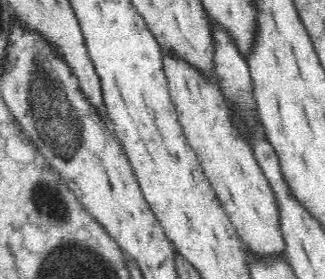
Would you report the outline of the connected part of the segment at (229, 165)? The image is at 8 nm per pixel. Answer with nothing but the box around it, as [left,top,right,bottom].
[162,54,289,262]

